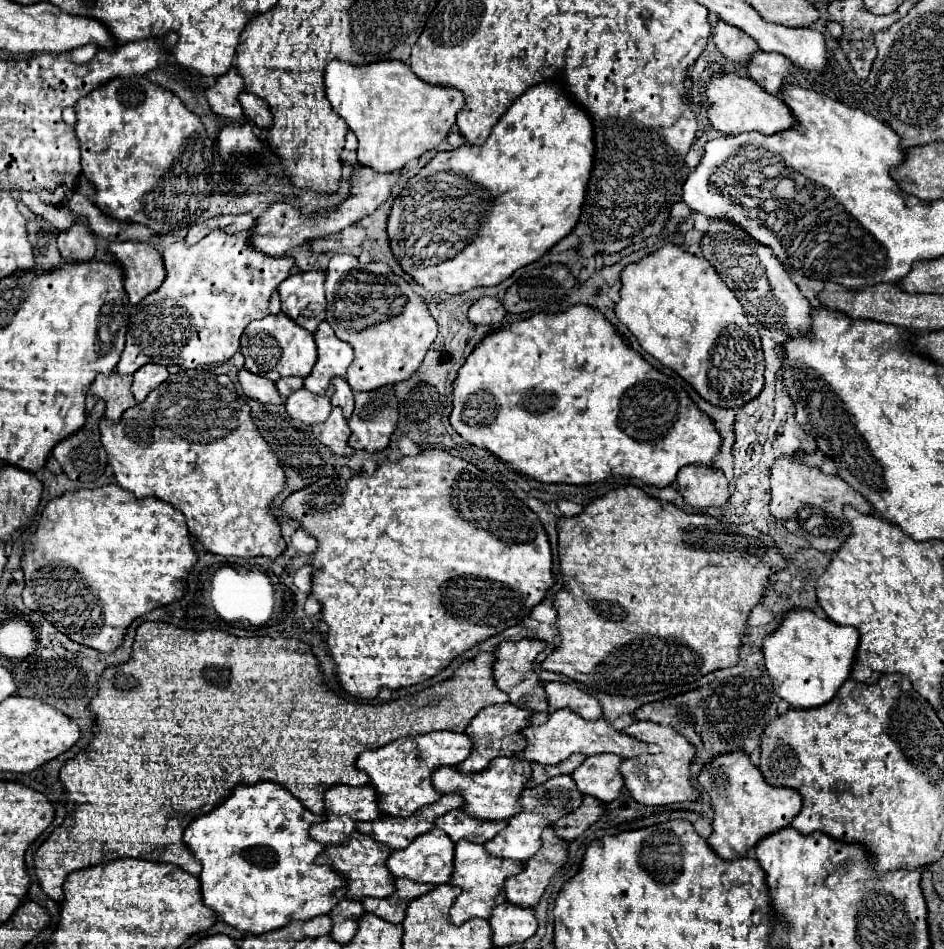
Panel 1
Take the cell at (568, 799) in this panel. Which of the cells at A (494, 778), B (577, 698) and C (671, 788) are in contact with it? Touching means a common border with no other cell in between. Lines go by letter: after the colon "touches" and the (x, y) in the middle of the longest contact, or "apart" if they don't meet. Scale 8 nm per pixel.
A: touches (520, 804)
B: apart
C: apart

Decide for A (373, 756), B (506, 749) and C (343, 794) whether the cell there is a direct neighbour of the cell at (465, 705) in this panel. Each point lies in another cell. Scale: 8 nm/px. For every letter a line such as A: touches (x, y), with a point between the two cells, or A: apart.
A: touches (396, 740)
B: touches (482, 709)
C: touches (337, 785)

